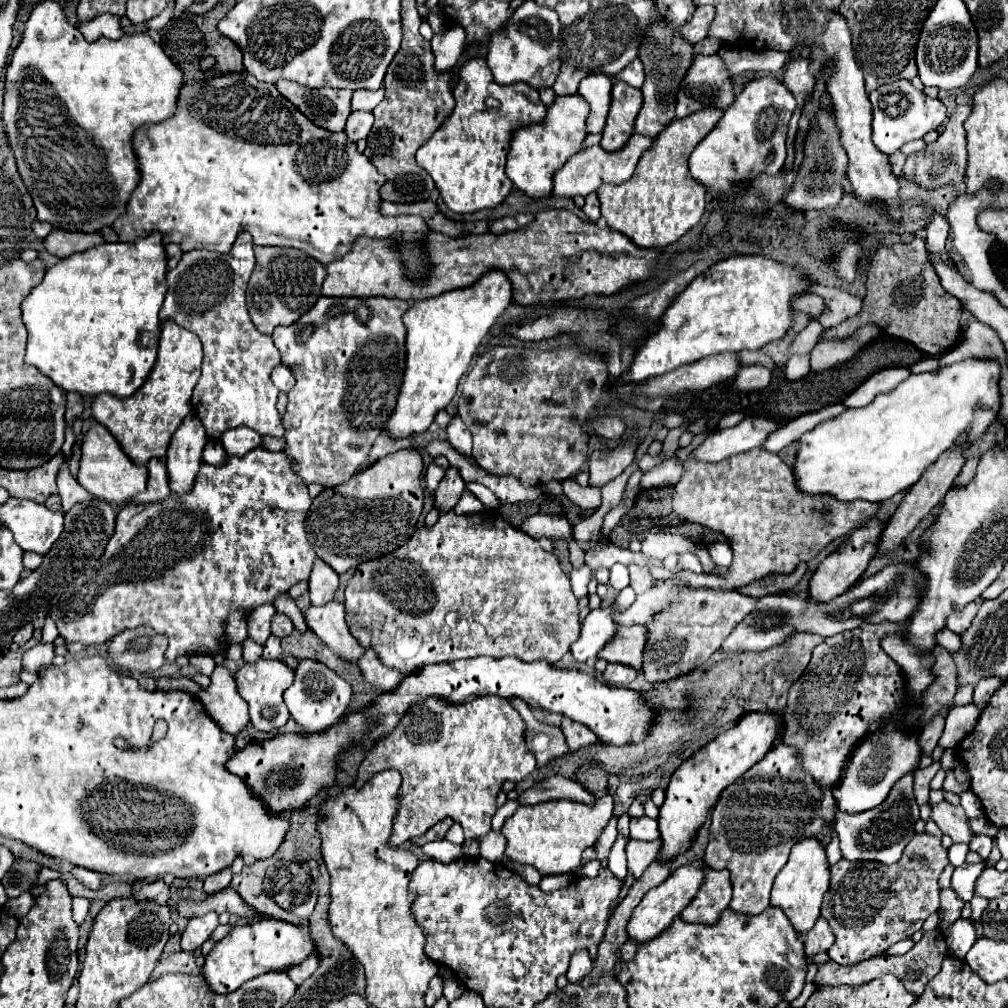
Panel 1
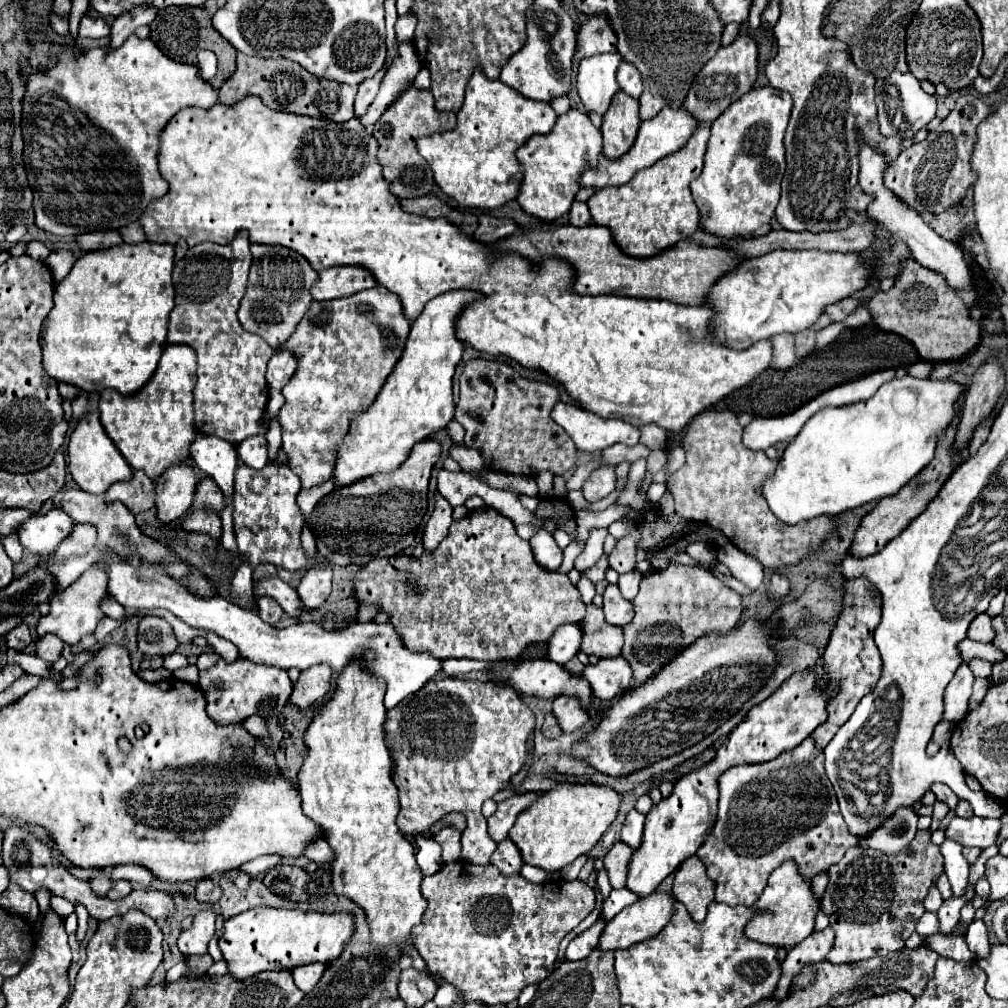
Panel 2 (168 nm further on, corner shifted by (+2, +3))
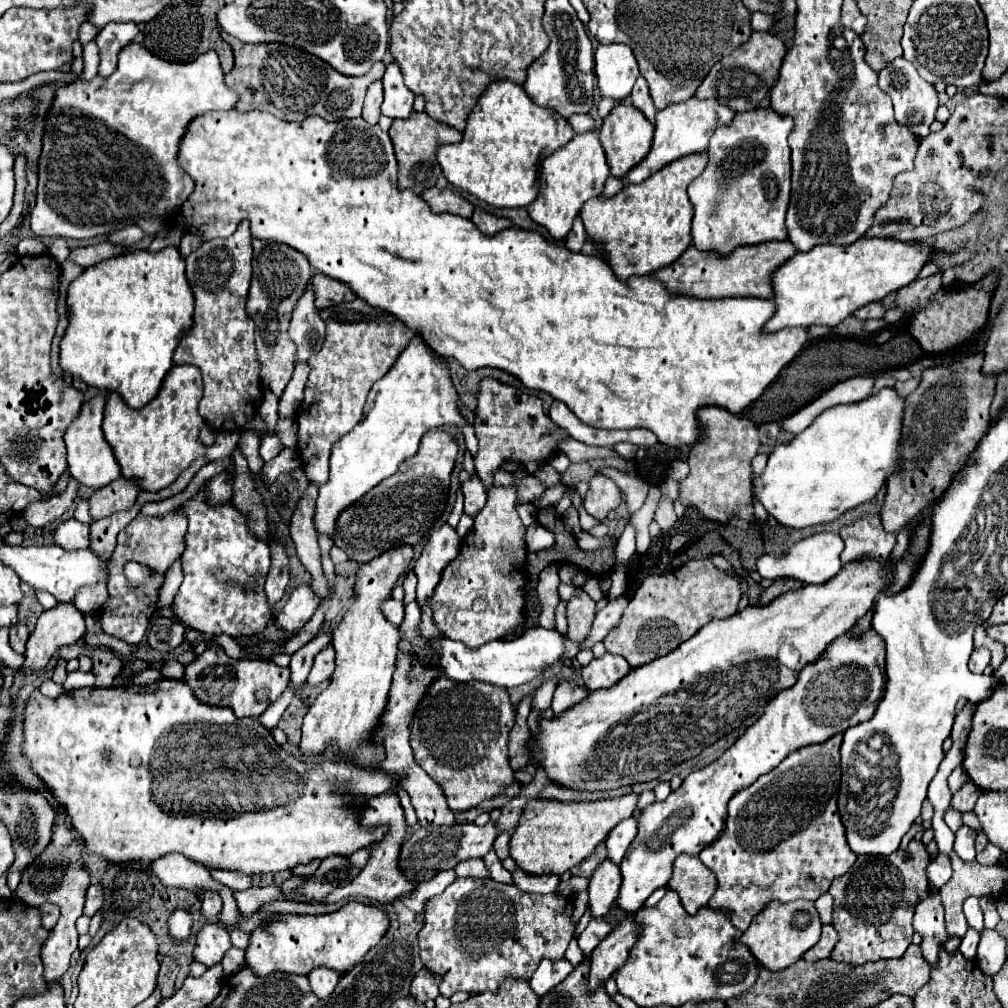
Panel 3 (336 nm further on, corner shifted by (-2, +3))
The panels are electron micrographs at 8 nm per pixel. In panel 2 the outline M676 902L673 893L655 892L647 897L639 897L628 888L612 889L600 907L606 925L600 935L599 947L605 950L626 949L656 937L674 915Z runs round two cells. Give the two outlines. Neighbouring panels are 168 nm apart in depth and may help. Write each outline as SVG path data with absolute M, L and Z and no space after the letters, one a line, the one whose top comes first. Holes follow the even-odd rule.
M628 888L612 889L607 899L602 902L600 911L605 922L610 922L624 907L628 907L631 903L635 903L639 895L633 893Z
M655 892L647 897L639 897L635 903L624 907L610 922L606 922L605 929L600 935L599 947L605 950L626 949L656 937L674 915L676 902L674 894L667 892Z

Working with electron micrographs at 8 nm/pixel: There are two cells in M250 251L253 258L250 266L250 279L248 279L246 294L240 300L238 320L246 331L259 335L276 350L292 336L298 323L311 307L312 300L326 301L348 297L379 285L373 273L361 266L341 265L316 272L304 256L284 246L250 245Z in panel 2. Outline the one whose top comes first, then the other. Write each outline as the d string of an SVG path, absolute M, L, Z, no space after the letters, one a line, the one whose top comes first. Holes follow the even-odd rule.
M250 245L252 265L246 294L240 300L238 320L249 333L259 335L274 349L292 336L311 307L310 289L318 282L319 272L297 251L277 245Z
M341 265L319 272L318 282L310 289L310 294L313 300L326 301L348 297L378 285L376 277L369 269Z

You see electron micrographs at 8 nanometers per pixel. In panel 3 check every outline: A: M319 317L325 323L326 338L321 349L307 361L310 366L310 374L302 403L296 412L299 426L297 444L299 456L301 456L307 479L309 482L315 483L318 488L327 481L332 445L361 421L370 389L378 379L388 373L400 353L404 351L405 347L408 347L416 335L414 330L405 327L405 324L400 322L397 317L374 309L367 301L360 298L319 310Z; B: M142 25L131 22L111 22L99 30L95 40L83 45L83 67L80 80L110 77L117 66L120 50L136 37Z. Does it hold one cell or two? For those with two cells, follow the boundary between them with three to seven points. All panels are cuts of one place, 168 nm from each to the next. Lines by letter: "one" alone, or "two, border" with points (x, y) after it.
A: one
B: two, border (95, 40), (99, 59), (97, 75)

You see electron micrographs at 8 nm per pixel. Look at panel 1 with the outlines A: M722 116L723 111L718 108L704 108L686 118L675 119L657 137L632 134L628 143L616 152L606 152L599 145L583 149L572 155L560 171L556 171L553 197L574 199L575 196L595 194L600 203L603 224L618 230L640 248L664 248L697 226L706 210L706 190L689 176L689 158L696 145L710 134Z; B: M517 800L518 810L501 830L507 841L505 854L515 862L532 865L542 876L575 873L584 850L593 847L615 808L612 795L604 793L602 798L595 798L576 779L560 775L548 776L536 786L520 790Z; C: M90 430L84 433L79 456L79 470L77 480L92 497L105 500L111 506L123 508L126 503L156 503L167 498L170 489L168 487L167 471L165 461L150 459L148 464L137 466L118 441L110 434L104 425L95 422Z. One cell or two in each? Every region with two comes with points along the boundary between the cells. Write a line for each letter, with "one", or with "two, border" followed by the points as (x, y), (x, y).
A: two, border (655, 137), (652, 146), (639, 158), (633, 174), (626, 181), (603, 184), (593, 193)
B: two, border (595, 798), (591, 804), (560, 798), (532, 805), (520, 805)
C: two, border (145, 465), (147, 471), (145, 487), (136, 493), (131, 498), (131, 501)

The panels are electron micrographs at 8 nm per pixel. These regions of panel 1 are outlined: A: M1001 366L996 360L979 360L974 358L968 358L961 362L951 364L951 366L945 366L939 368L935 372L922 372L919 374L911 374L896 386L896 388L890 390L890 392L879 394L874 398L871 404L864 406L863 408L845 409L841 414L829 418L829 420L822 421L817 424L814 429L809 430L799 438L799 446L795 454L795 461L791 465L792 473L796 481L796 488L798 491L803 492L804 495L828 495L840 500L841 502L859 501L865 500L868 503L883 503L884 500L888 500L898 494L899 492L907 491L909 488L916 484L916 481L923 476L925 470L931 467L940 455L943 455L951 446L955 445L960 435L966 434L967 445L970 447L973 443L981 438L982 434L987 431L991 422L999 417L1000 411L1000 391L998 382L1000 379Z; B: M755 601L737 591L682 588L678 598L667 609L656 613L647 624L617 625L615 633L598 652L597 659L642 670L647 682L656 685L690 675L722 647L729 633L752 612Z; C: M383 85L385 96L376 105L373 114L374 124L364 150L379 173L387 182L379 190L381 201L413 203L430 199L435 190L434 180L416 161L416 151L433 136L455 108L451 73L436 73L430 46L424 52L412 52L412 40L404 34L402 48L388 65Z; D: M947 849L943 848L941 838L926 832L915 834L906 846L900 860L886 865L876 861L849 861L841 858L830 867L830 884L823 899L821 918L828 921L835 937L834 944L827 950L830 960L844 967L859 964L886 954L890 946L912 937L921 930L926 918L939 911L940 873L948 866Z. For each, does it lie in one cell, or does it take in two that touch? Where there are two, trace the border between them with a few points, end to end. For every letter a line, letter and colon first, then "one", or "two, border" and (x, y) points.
A: one
B: two, border (645, 625), (644, 630), (646, 632), (640, 665), (641, 669)
C: one
D: one

